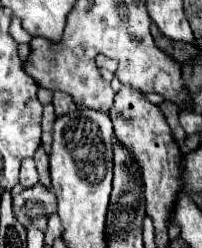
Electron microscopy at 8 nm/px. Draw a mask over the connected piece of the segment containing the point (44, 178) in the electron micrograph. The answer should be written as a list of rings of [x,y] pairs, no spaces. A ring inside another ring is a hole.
[[[43,148],[37,150],[35,162],[37,162],[37,172],[39,172],[39,182],[45,184],[45,186],[49,186],[51,184],[51,180],[49,180],[49,158],[47,158],[47,154],[45,154]]]

